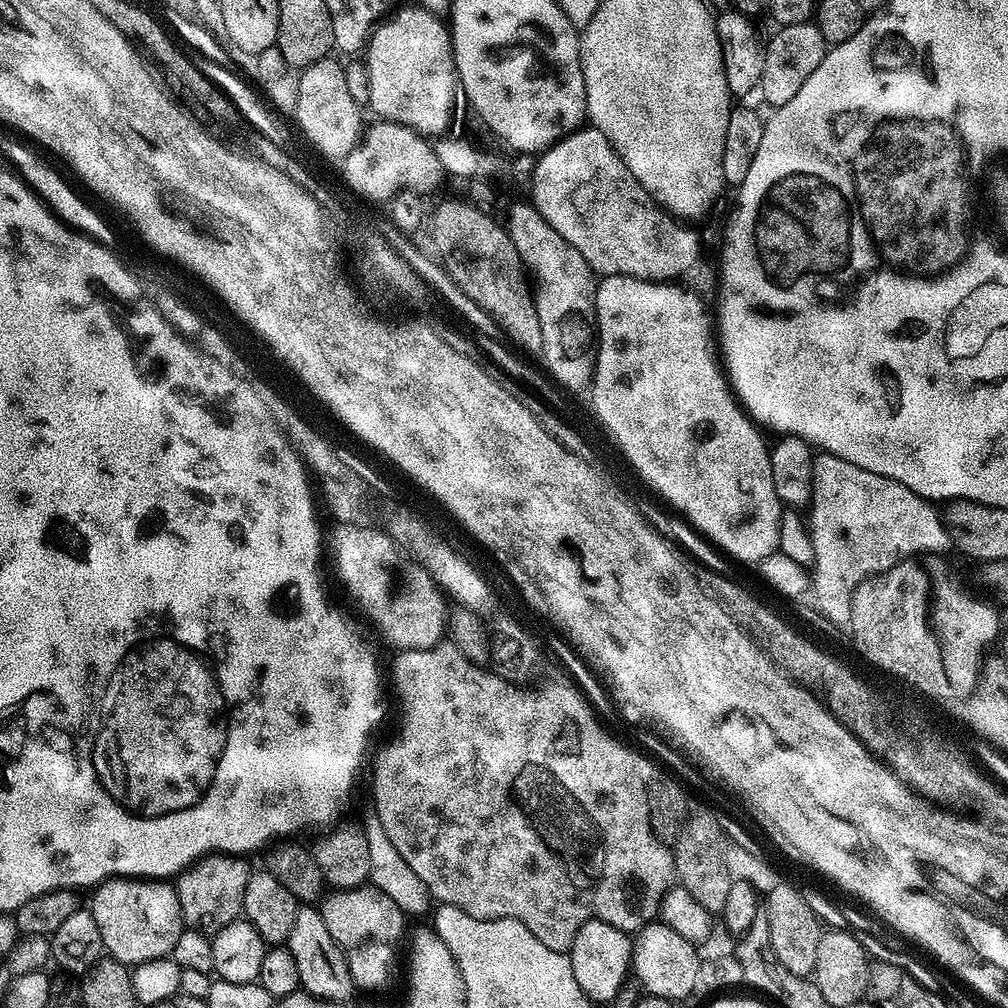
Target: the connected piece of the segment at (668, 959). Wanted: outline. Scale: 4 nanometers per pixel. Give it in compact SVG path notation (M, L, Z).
M663 922L645 924L635 933L632 941L632 967L635 979L647 995L661 996L673 1002L689 999L694 990L694 977L702 959L697 945L682 938L677 931Z

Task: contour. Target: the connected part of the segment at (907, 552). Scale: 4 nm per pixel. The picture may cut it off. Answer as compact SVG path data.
M820 454L812 461L812 492L818 492L812 494L818 496L818 500L846 502L842 510L846 510L846 514L850 510L846 520L850 520L854 528L860 584L866 578L890 570L902 560L919 557L919 552L949 551L948 532L937 509L935 512L929 501L902 486L902 482L882 478L882 474L870 474L870 470L862 470L862 466L854 466L837 456Z

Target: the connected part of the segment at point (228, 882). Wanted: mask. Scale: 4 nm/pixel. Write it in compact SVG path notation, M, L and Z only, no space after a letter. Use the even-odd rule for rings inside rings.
M209 854L188 865L175 877L174 887L178 894L180 912L187 927L205 934L215 934L241 919L244 910L246 882L250 867L240 854Z

